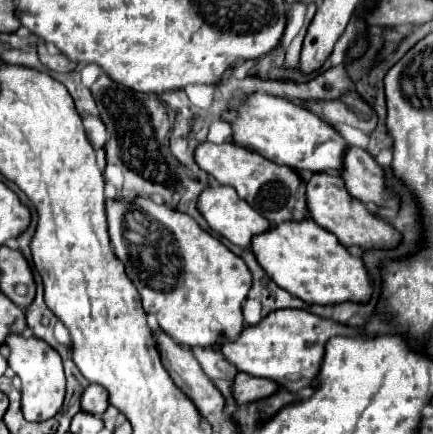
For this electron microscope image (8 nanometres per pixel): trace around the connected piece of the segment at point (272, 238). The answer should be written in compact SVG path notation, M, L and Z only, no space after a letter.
M311 218L301 222L283 222L277 228L255 236L251 252L277 286L307 304L367 304L371 300L373 288L363 258L353 256L335 234L317 226Z

